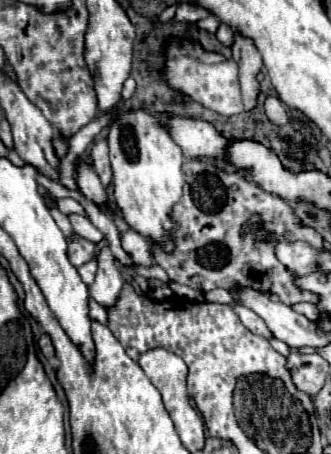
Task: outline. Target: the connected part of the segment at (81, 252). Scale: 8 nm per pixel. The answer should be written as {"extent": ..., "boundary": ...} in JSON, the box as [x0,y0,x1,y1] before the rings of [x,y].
{"extent":[69,235,95,267],"boundary":[[[75,235],[69,241],[69,259],[75,267],[81,267],[83,263],[87,263],[93,257],[93,251],[95,251],[95,245],[79,235]]]}

